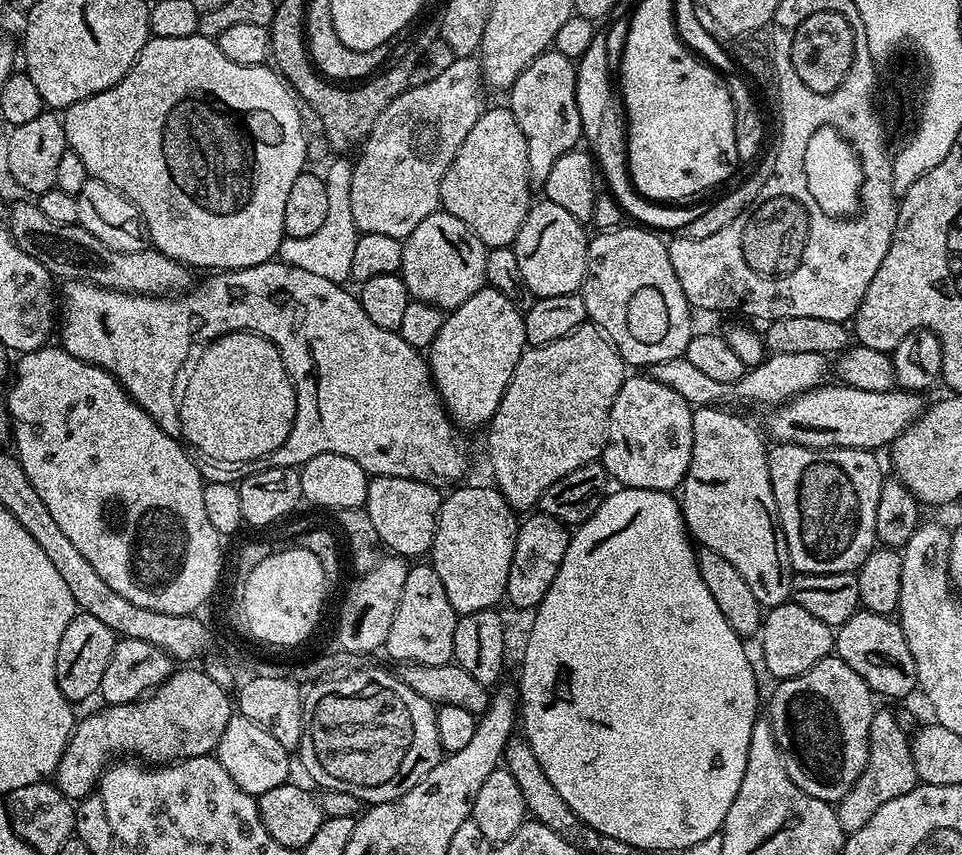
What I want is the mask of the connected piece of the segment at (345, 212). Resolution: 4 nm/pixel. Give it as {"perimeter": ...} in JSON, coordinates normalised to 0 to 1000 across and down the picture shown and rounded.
{"perimeter":[[[349,185],[336,202],[339,213],[339,228],[343,236],[339,249],[339,261],[331,268],[331,274],[322,278],[295,277],[291,285],[290,303],[309,318],[326,320],[328,327],[338,327],[346,335],[353,335],[365,324],[364,311],[368,303],[368,288],[375,273],[368,260],[368,250],[364,248],[364,215],[366,213],[366,192],[361,186]]]}

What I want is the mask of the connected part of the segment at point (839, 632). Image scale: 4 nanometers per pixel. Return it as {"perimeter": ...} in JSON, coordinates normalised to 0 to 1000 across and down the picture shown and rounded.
{"perimeter":[[[892,713],[867,739],[867,763],[906,806],[919,814],[944,814],[953,808],[952,780],[935,729],[926,719]]]}

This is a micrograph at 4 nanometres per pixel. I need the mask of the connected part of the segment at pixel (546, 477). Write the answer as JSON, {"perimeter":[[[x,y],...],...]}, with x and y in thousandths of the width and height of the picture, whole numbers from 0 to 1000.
{"perimeter":[[[614,377],[601,380],[596,388],[576,400],[558,402],[546,409],[518,480],[505,501],[507,538],[516,560],[512,563],[533,596],[545,601],[556,595],[565,574],[576,568],[580,559],[593,554],[593,550],[601,550],[606,543],[619,543],[627,535],[632,516],[634,480],[650,443],[651,427],[644,411]]]}

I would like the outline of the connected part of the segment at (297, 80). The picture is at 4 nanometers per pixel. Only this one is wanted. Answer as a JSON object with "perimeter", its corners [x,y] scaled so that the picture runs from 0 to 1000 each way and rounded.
{"perimeter":[[[281,29],[278,35],[281,40],[281,70],[286,83],[291,85],[295,97],[315,120],[326,124],[326,133],[335,138],[341,172],[346,179],[362,180],[358,178],[377,170],[389,143],[393,143],[393,138],[403,127],[405,119],[410,119],[410,115],[417,112],[428,98],[428,83],[433,73],[431,64],[422,67],[417,75],[412,75],[409,80],[400,78],[369,101],[359,101],[328,83],[328,76],[320,64],[318,33],[286,33]]]}

